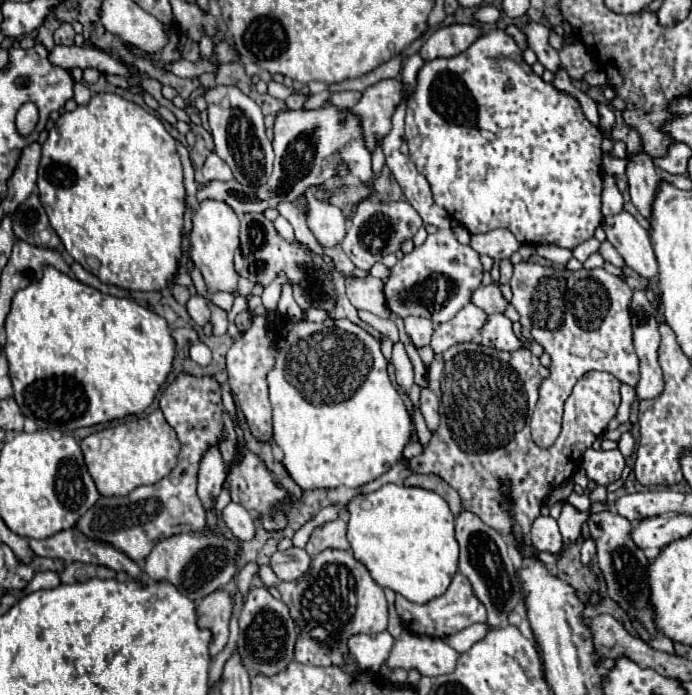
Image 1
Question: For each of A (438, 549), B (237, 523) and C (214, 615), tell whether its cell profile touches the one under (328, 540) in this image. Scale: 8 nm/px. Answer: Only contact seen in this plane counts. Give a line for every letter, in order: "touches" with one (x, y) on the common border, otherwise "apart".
A: touches (346, 534)
B: apart
C: apart

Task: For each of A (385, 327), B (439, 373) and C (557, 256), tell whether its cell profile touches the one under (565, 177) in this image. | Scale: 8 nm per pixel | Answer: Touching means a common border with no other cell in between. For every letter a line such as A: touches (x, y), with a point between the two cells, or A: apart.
A: apart
B: apart
C: touches (555, 245)

